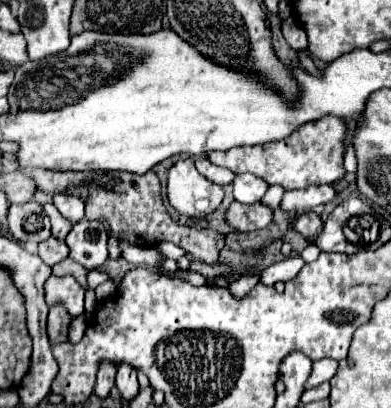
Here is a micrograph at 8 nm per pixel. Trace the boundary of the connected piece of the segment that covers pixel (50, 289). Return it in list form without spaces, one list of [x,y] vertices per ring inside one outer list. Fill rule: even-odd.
[[[50,276],[46,280],[46,302],[48,306],[62,300],[62,304],[66,304],[68,312],[72,316],[78,316],[84,312],[84,298],[85,289],[76,284],[76,278],[74,276]]]

